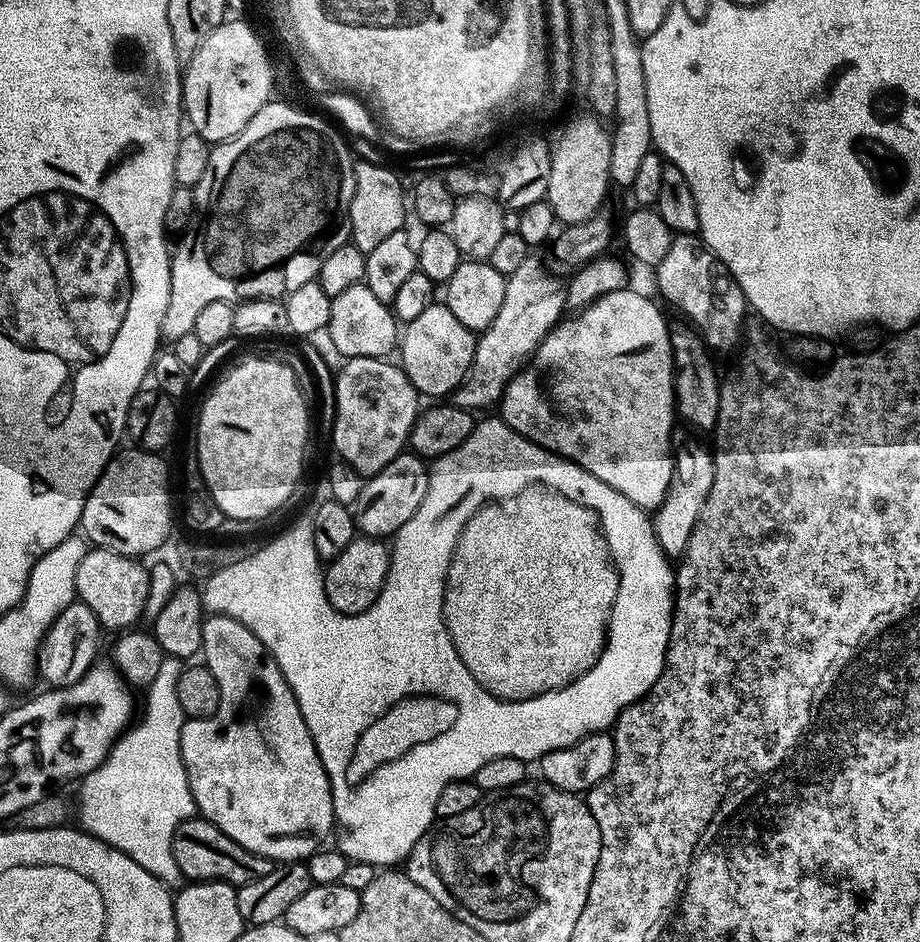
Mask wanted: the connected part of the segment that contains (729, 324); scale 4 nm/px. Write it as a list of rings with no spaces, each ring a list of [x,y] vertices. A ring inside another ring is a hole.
[[[673,235],[670,250],[654,269],[654,276],[657,290],[664,295],[663,303],[673,304],[709,349],[721,348],[728,352],[739,338],[741,341],[740,327],[746,313],[744,292],[726,265],[708,249],[699,235]]]

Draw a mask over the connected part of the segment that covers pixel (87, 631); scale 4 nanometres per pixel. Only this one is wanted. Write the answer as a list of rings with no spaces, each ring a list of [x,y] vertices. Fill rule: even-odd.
[[[79,602],[66,606],[66,610],[54,618],[48,633],[40,641],[40,649],[36,652],[39,679],[44,679],[45,685],[54,688],[68,688],[74,682],[82,680],[92,665],[97,663],[96,651],[100,648],[100,635],[100,623],[90,606]]]

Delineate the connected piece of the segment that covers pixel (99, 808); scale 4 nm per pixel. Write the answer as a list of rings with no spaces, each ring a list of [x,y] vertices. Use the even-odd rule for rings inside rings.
[[[165,656],[158,678],[146,689],[148,701],[140,721],[138,716],[109,747],[107,758],[83,777],[78,821],[83,831],[134,858],[142,870],[154,874],[169,890],[179,889],[186,880],[182,870],[178,870],[178,862],[174,862],[174,830],[198,812],[180,753],[180,735],[186,719],[184,711],[176,707],[176,680],[181,667],[178,658]]]

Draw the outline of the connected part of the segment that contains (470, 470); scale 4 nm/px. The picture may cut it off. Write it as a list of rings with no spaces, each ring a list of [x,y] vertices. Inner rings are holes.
[[[493,418],[493,420],[484,420],[481,422],[473,423],[472,425],[472,433],[470,434],[470,438],[466,438],[466,442],[462,442],[462,446],[458,446],[454,450],[450,450],[446,454],[442,454],[441,456],[435,457],[431,461],[430,467],[428,469],[428,485],[426,486],[426,498],[422,498],[422,506],[418,506],[418,510],[414,510],[414,515],[410,517],[407,522],[406,526],[402,526],[400,529],[396,531],[396,535],[391,537],[390,540],[390,555],[388,558],[388,573],[386,574],[386,578],[384,579],[384,585],[382,586],[382,590],[378,594],[378,598],[376,599],[373,604],[367,608],[365,612],[358,613],[357,616],[348,616],[345,612],[339,612],[338,610],[334,610],[330,606],[330,602],[326,597],[324,597],[324,573],[325,569],[322,567],[322,561],[319,556],[316,555],[316,551],[314,550],[314,544],[310,537],[310,526],[307,521],[304,522],[296,522],[293,524],[292,528],[288,528],[285,530],[281,536],[276,536],[273,538],[269,544],[264,544],[261,546],[257,552],[249,551],[242,557],[241,560],[238,562],[234,562],[234,566],[226,566],[226,570],[218,570],[218,574],[214,574],[213,576],[209,576],[207,580],[203,581],[202,584],[202,604],[205,609],[209,613],[212,614],[219,614],[221,616],[229,616],[230,618],[234,618],[238,622],[242,622],[242,626],[246,626],[246,630],[250,630],[252,633],[258,637],[260,641],[266,646],[266,650],[269,654],[272,655],[274,658],[274,662],[278,662],[278,666],[282,670],[282,674],[286,678],[286,682],[290,686],[290,690],[294,690],[294,698],[298,702],[298,706],[302,710],[302,718],[306,718],[306,726],[310,730],[310,738],[314,738],[314,746],[318,750],[318,758],[322,762],[322,766],[326,770],[326,774],[328,775],[328,781],[330,782],[330,786],[332,787],[332,805],[334,806],[334,814],[336,815],[335,823],[337,825],[340,824],[344,827],[344,833],[340,836],[340,844],[338,843],[339,851],[343,852],[345,856],[348,857],[349,861],[352,862],[366,862],[367,864],[375,864],[377,866],[396,866],[399,862],[407,861],[408,856],[414,850],[414,846],[416,843],[422,838],[422,834],[426,834],[429,828],[432,827],[434,821],[437,819],[436,814],[436,803],[438,802],[438,794],[442,794],[442,786],[446,786],[450,782],[454,782],[455,780],[467,780],[469,778],[475,777],[475,774],[478,770],[482,770],[482,766],[486,766],[486,762],[490,762],[493,758],[518,758],[519,760],[523,760],[525,762],[536,762],[539,761],[540,757],[545,756],[546,754],[550,754],[554,750],[558,750],[559,748],[569,748],[571,744],[577,744],[580,740],[585,740],[588,736],[593,736],[595,732],[602,732],[608,729],[611,729],[613,725],[616,723],[616,719],[620,717],[620,712],[623,708],[628,708],[631,704],[634,703],[636,700],[643,700],[644,695],[649,692],[650,689],[654,686],[654,682],[657,678],[660,677],[662,674],[662,670],[664,669],[664,655],[666,654],[666,650],[668,649],[668,639],[670,638],[670,630],[672,629],[672,602],[674,599],[674,568],[671,564],[669,557],[665,556],[664,551],[661,550],[660,544],[656,541],[656,535],[652,530],[652,522],[649,516],[649,513],[645,511],[643,508],[639,508],[638,506],[634,506],[634,502],[630,502],[630,498],[626,498],[626,494],[618,494],[618,490],[614,490],[614,486],[606,486],[606,482],[602,482],[602,478],[594,478],[594,474],[590,474],[590,470],[582,470],[582,466],[578,466],[574,462],[570,462],[566,458],[562,458],[558,454],[554,454],[553,452],[548,452],[542,446],[538,446],[532,440],[527,440],[522,434],[518,434],[510,425],[505,422],[505,420],[501,420],[499,418]],[[533,486],[543,486],[545,488],[551,488],[552,491],[557,492],[558,494],[562,494],[566,498],[570,498],[570,502],[576,502],[578,506],[584,506],[592,511],[593,514],[596,515],[597,522],[600,523],[600,532],[604,535],[604,542],[608,547],[608,559],[612,561],[612,565],[616,567],[616,577],[619,579],[618,588],[616,590],[616,597],[612,602],[612,609],[608,614],[608,625],[606,627],[606,639],[604,642],[604,648],[600,652],[600,656],[594,662],[594,666],[590,666],[590,670],[586,674],[582,674],[578,677],[577,680],[572,680],[565,688],[555,688],[554,690],[550,690],[549,692],[543,692],[542,694],[538,694],[532,698],[526,698],[525,700],[499,700],[494,694],[490,694],[487,690],[484,689],[474,678],[474,674],[470,674],[470,670],[466,670],[466,666],[462,662],[462,658],[458,658],[458,654],[454,650],[454,646],[452,645],[452,639],[450,638],[450,634],[448,633],[448,627],[444,624],[444,583],[446,582],[446,578],[448,577],[448,567],[450,566],[450,562],[452,561],[452,555],[454,554],[454,550],[456,549],[456,543],[458,542],[458,538],[462,534],[462,530],[464,529],[464,524],[466,522],[470,522],[470,518],[479,510],[483,504],[491,504],[497,500],[505,500],[506,498],[510,498],[514,494],[518,494],[522,490],[526,490],[527,488]]]

